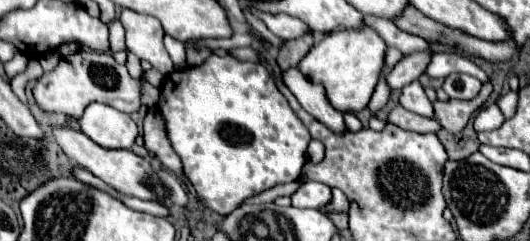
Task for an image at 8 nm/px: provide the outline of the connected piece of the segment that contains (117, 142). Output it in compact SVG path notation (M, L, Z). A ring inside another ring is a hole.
M93 102L79 118L79 128L85 136L103 148L131 148L137 136L137 124L129 114Z

